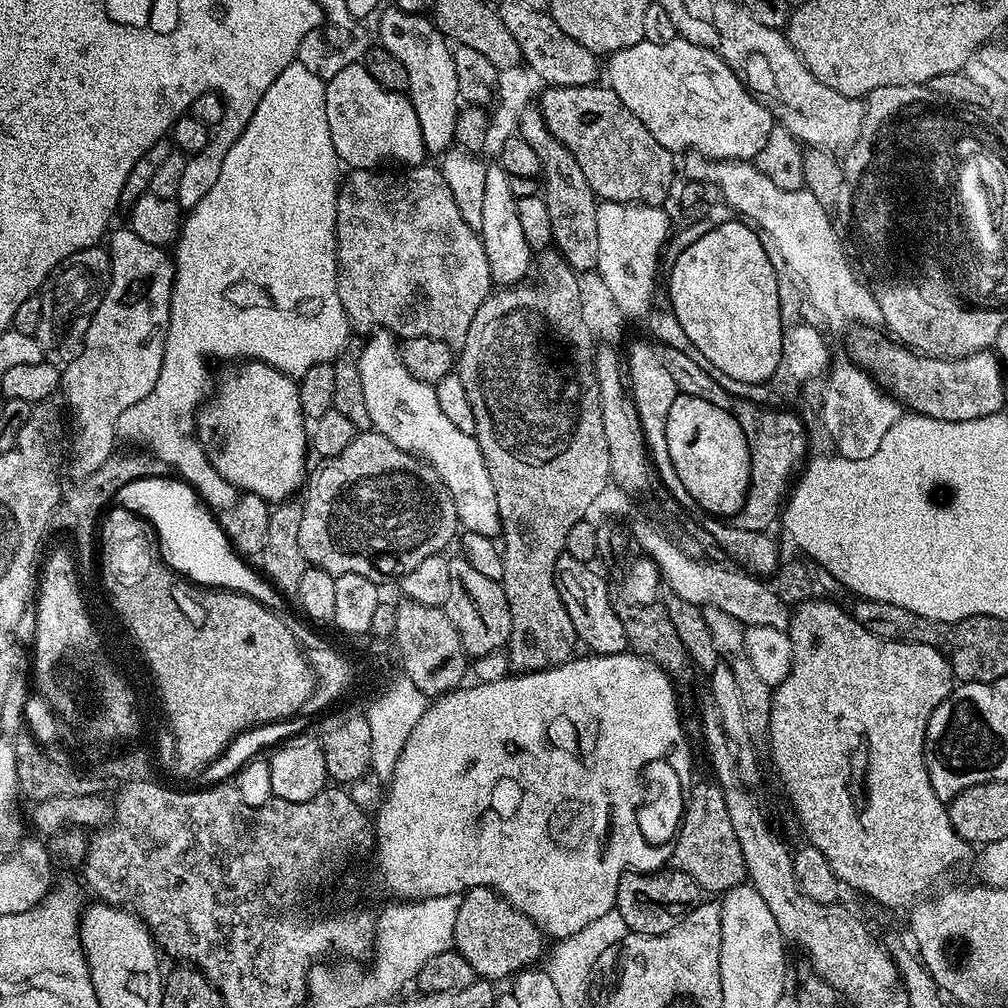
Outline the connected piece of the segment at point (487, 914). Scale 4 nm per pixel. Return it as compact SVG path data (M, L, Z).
M469 888L458 906L452 943L455 951L470 962L477 977L499 982L503 976L511 977L527 969L539 956L541 959L546 948L546 937L534 921L526 918L526 914L518 911L493 888Z

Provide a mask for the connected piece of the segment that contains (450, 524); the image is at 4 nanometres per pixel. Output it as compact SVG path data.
M375 430L361 431L350 442L350 446L346 446L346 450L342 450L342 454L334 454L321 459L319 463L320 465L317 468L315 465L311 469L310 475L307 477L306 491L302 496L304 506L302 510L302 526L298 526L298 546L302 546L304 559L311 567L326 570L335 577L342 574L362 574L362 578L370 578L377 582L392 579L395 581L397 578L403 578L410 570L414 570L414 566L418 566L418 562L424 561L425 558L441 555L445 551L444 547L452 539L452 543L457 539L460 519L456 513L454 498L447 486L442 482L440 475L433 470L432 465L427 460L419 456L411 456L406 450L394 446L394 442L390 442L390 438L386 438L381 432Z

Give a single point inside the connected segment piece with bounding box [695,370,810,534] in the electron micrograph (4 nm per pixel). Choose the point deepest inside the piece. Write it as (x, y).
(777, 440)

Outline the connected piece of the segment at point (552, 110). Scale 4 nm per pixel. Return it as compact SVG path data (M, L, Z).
M602 84L586 87L549 86L540 92L538 97L540 97L538 110L543 115L548 132L554 134L574 154L597 199L656 207L663 207L666 204L665 201L674 184L674 176L676 172L678 174L678 166L674 164L675 155L655 140L648 128L630 108L626 107L613 89Z

